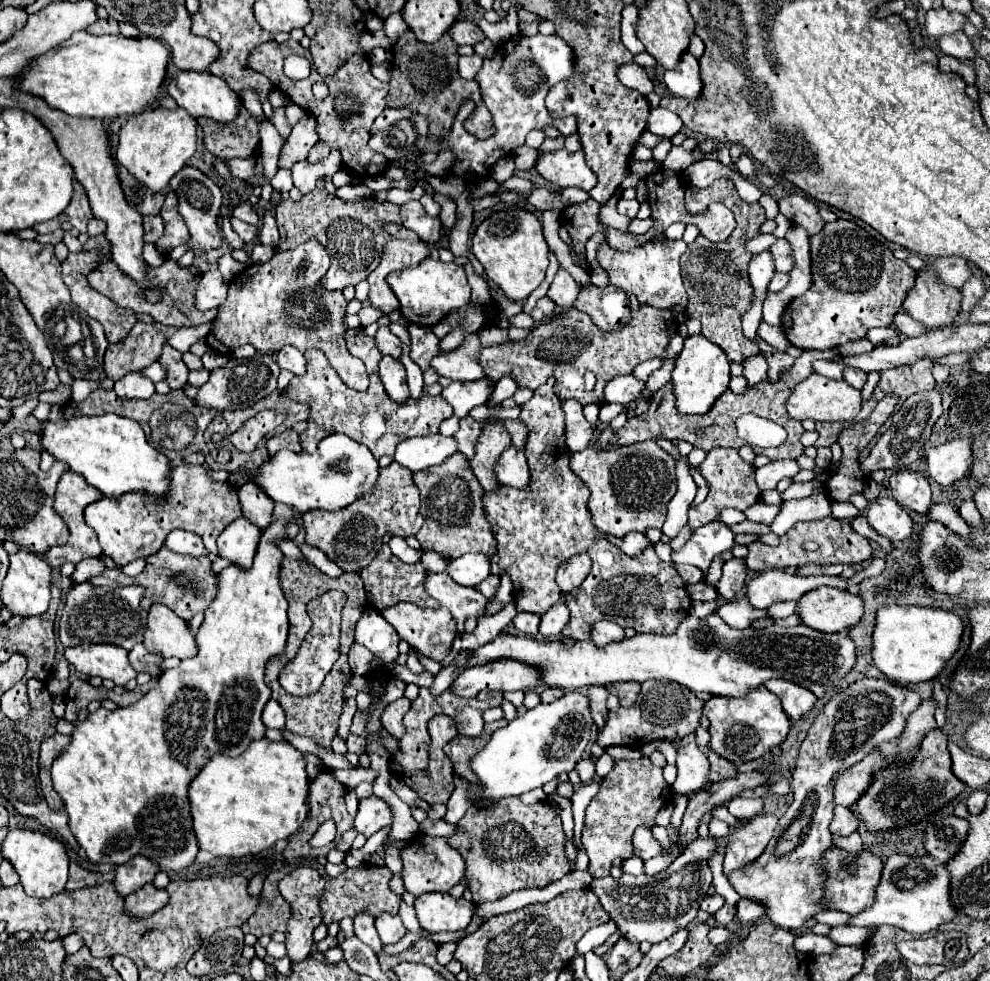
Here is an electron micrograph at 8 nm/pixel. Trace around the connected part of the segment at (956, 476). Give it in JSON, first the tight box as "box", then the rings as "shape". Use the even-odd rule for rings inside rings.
{"box":[926,438,972,486],"shape":[[[958,438],[936,448],[926,450],[930,478],[940,486],[952,486],[964,478],[972,458],[972,444],[966,438]]]}

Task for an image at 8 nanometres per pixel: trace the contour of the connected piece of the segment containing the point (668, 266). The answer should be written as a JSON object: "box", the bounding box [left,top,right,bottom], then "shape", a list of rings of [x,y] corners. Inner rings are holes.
{"box":[596,240,688,308],"shape":[[[652,240],[644,246],[638,246],[636,250],[612,250],[606,242],[598,246],[596,258],[600,268],[608,274],[610,284],[616,288],[622,288],[626,294],[634,294],[640,304],[654,306],[654,308],[684,308],[688,302],[682,278],[680,278],[680,256],[686,252],[684,240]]]}

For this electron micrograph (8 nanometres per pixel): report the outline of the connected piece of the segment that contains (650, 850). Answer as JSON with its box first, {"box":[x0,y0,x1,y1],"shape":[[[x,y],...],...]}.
{"box":[632,828,660,860],"shape":[[[638,828],[632,836],[632,844],[634,844],[634,856],[642,860],[648,860],[660,854],[660,844],[654,840],[650,828]]]}

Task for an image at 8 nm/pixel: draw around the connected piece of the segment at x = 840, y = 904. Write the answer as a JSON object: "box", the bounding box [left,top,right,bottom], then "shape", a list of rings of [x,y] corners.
{"box":[822,848,882,916],"shape":[[[832,848],[832,850],[824,852],[822,866],[826,872],[826,880],[824,880],[826,908],[854,916],[854,914],[866,910],[868,906],[872,906],[874,890],[880,882],[880,872],[882,872],[882,860],[876,854],[862,850],[862,854],[856,856],[844,848]]]}

